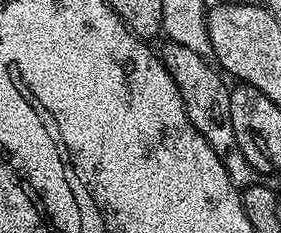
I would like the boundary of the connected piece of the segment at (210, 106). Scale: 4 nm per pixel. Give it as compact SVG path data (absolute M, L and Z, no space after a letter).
M165 39L163 43L164 45L158 48L160 61L162 66L166 66L170 78L174 78L174 86L178 86L178 94L182 94L182 102L186 106L186 114L194 130L198 130L198 134L202 134L202 138L210 142L210 146L226 166L226 174L230 174L230 178L237 186L247 186L253 183L254 173L250 162L246 162L234 138L232 115L228 109L229 85L220 84L221 73L205 57L194 54L194 50L189 50L186 46L178 46L178 42L173 40Z

